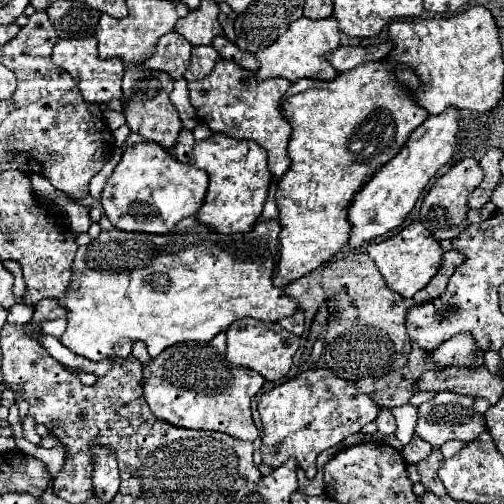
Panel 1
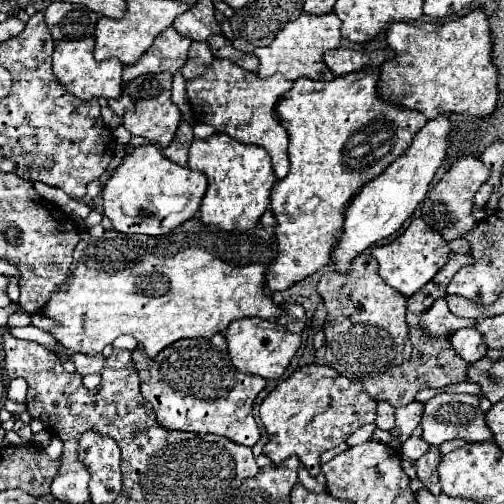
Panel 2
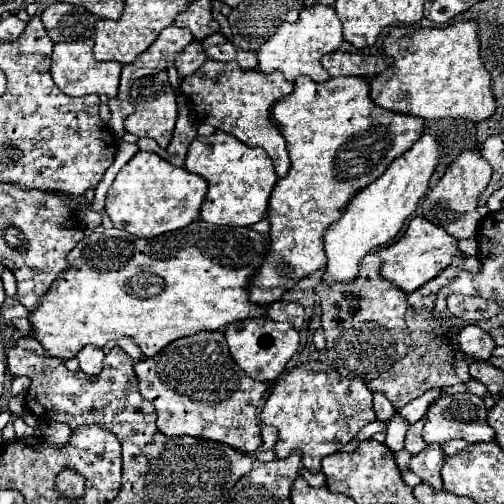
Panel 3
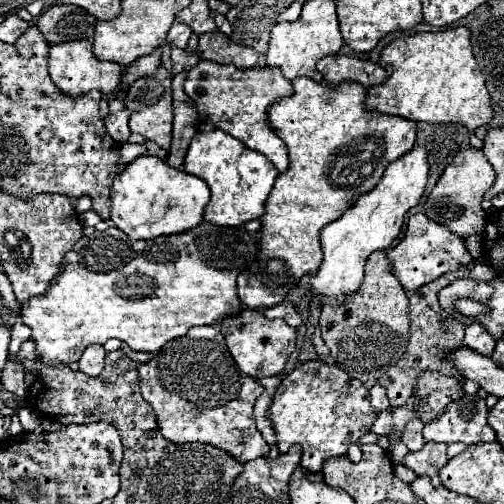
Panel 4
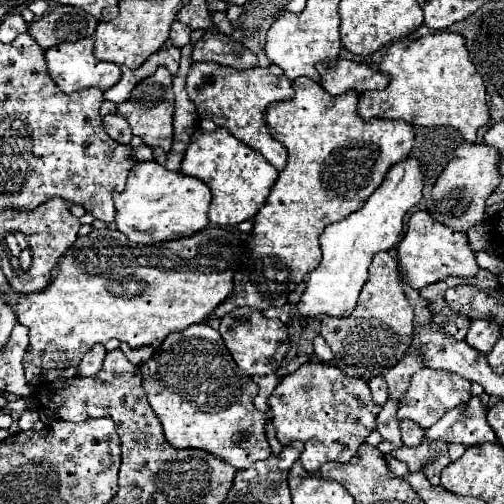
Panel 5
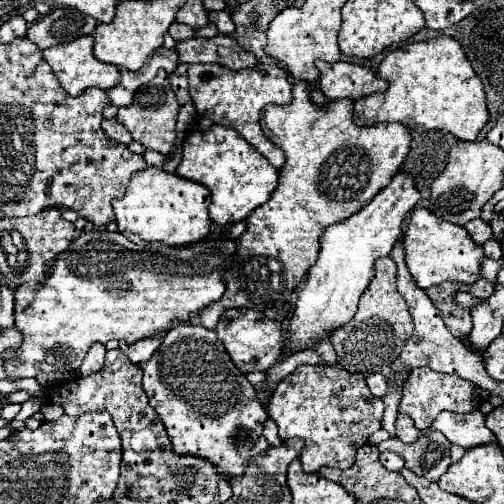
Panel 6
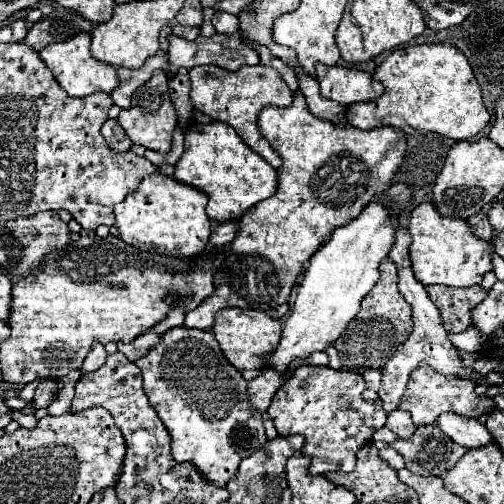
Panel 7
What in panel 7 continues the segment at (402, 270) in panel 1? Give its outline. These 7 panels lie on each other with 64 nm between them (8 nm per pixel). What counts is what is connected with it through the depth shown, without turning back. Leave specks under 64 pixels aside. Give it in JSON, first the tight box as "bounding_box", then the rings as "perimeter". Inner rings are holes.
{"bounding_box":[408,202,492,288],"perimeter":[[[424,202],[412,210],[408,232],[412,236],[410,260],[414,276],[424,286],[428,284],[444,284],[454,288],[474,286],[480,284],[484,274],[492,270],[490,244],[474,236],[466,220],[454,216],[440,216],[440,212],[430,202]]]}

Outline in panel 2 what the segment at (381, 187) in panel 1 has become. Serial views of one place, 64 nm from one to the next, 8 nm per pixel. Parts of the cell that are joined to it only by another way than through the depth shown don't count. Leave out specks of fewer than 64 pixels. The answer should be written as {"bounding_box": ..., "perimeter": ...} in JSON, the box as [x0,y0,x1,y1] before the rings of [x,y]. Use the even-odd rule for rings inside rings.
{"bounding_box":[330,116,450,274],"perimeter":[[[438,116],[436,120],[426,122],[426,126],[414,136],[412,146],[354,196],[354,200],[344,212],[342,234],[332,248],[330,260],[334,272],[348,274],[354,258],[358,258],[370,246],[376,246],[380,240],[396,234],[402,224],[414,214],[414,208],[424,200],[428,186],[446,156],[448,132],[450,122],[446,116]]]}

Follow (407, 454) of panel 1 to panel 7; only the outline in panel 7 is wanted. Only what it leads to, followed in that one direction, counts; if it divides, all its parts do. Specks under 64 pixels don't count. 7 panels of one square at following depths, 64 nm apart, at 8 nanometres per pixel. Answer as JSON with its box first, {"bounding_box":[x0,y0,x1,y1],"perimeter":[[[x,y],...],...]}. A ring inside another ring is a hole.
{"bounding_box":[386,408,416,438],"perimeter":[[[400,408],[388,412],[386,426],[388,426],[398,438],[408,438],[408,436],[412,436],[412,432],[414,432],[414,428],[416,428],[416,426],[412,424],[412,418],[408,416],[408,412],[406,412],[406,410],[400,410]]]}

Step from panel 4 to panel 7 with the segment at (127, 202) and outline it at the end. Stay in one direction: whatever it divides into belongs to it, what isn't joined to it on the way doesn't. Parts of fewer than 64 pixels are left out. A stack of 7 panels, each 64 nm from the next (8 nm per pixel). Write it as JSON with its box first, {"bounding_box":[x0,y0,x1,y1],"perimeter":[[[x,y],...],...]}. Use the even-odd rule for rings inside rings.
{"bounding_box":[114,172,212,260],"perimeter":[[[156,172],[152,176],[146,176],[136,192],[128,194],[126,200],[114,206],[116,228],[128,246],[134,246],[142,252],[154,250],[158,254],[188,260],[206,248],[212,234],[210,218],[204,210],[206,202],[208,196],[204,196],[204,192],[196,192],[196,188],[188,188],[178,180]]]}

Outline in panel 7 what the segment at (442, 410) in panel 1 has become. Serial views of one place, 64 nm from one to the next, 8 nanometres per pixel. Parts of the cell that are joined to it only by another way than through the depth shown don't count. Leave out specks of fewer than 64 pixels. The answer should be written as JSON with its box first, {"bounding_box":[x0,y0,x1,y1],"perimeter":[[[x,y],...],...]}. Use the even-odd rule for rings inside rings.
{"bounding_box":[438,414,492,450],"perimeter":[[[442,414],[438,426],[448,434],[456,444],[472,450],[482,448],[492,442],[492,434],[476,418],[464,418],[460,414]]]}

